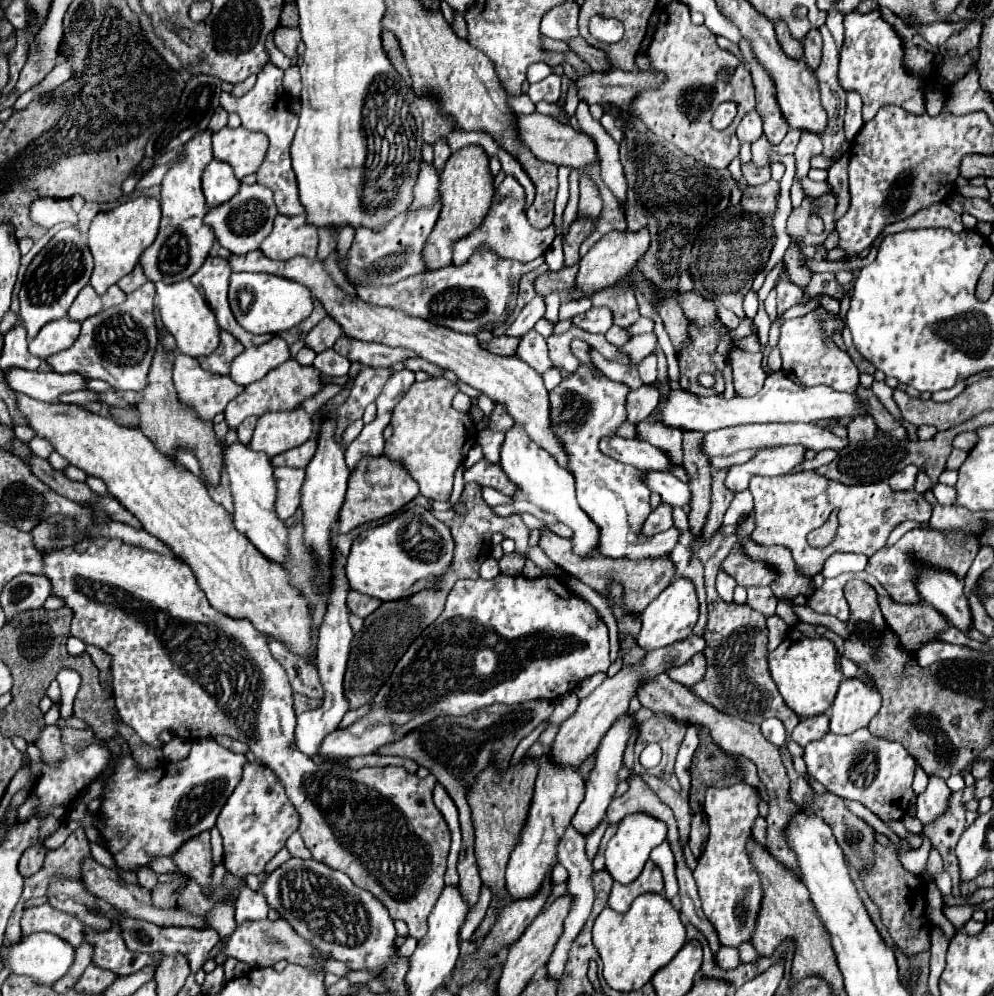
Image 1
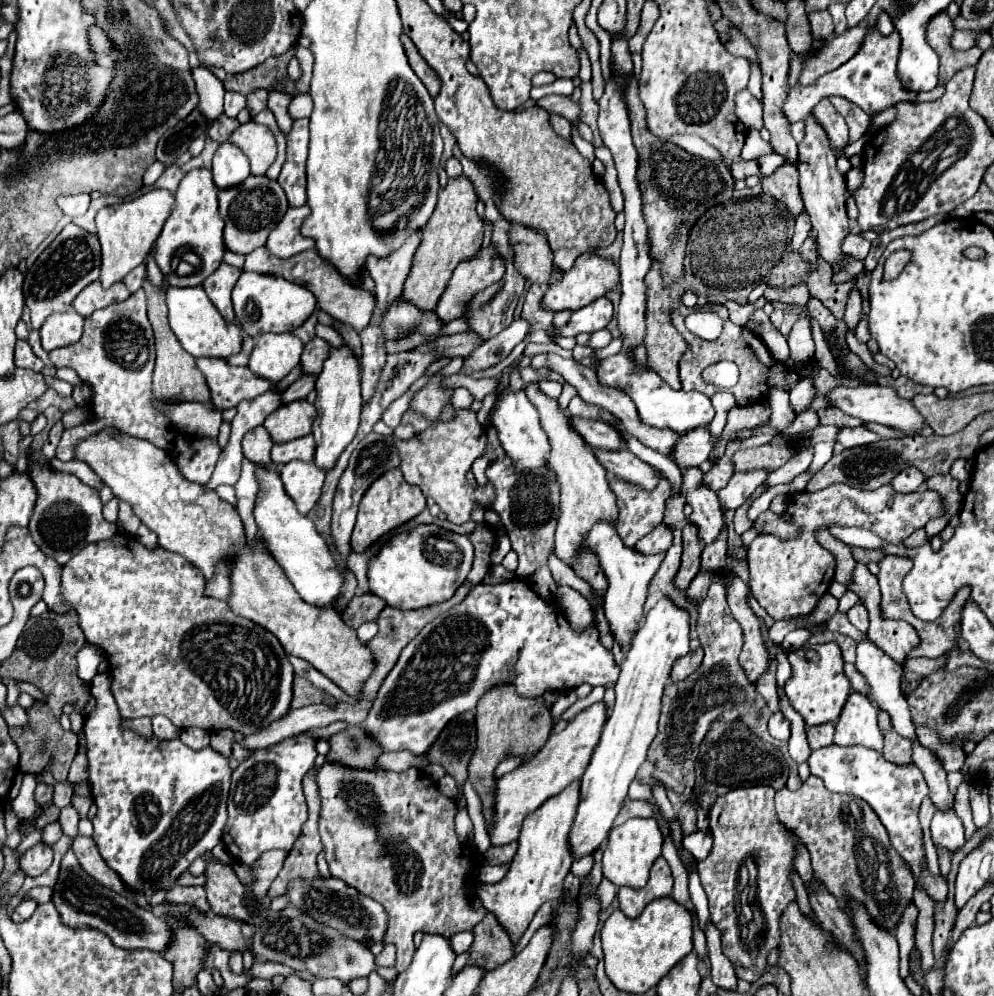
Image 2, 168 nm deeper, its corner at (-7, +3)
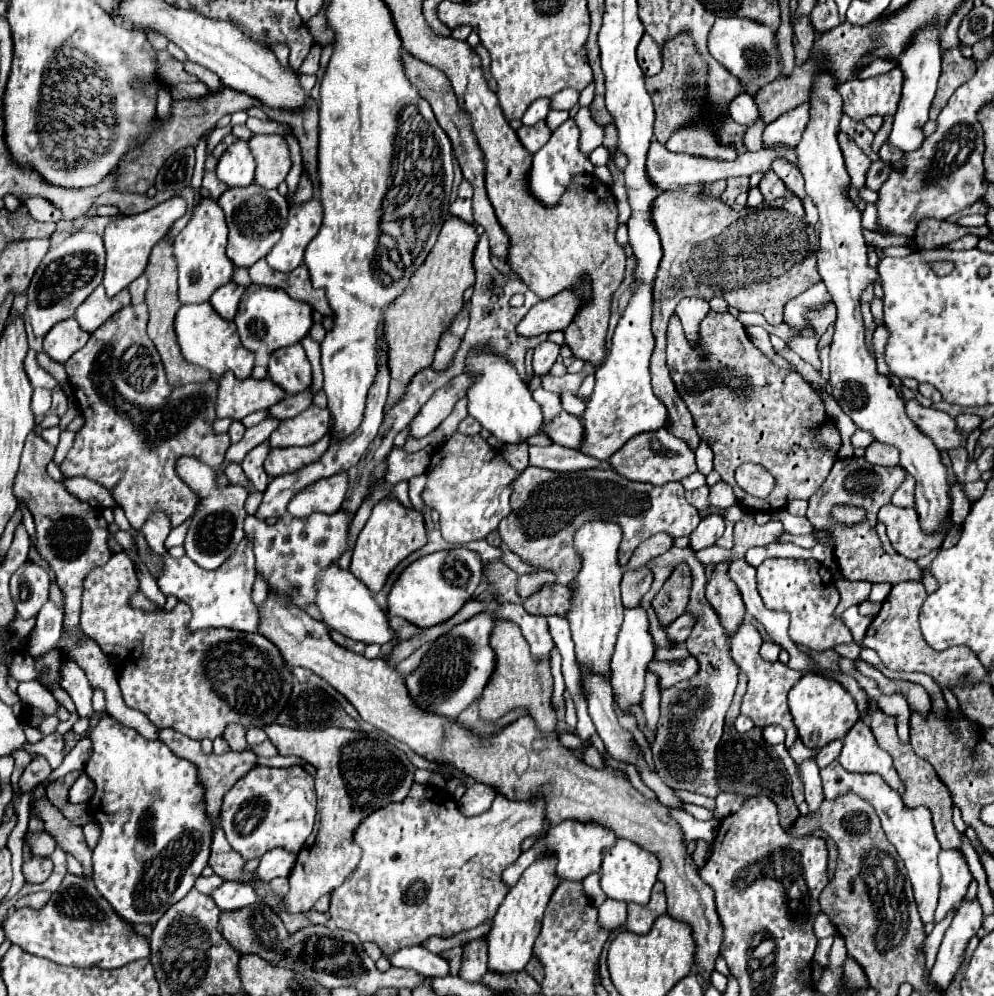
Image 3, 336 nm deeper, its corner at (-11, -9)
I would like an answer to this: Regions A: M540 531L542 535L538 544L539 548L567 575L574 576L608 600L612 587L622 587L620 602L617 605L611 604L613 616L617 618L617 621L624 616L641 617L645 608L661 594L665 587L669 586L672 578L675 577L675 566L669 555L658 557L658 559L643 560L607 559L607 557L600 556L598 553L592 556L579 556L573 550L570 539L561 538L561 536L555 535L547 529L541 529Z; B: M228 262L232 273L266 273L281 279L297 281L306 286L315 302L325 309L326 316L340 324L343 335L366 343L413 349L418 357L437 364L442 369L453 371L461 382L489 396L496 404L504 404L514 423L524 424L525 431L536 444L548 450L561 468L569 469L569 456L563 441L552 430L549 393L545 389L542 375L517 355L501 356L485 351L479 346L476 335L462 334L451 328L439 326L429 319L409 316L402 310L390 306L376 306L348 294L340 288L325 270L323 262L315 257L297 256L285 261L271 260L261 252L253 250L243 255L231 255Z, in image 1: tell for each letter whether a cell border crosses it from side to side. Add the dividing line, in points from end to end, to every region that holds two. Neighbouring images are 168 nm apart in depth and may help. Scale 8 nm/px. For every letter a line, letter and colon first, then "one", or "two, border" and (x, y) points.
A: one
B: one

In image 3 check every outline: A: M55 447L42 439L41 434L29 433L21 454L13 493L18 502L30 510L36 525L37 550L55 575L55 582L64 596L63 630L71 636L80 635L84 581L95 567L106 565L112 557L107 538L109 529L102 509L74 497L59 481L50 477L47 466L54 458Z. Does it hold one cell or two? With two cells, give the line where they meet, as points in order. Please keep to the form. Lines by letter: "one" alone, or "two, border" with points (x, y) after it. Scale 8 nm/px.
A: one

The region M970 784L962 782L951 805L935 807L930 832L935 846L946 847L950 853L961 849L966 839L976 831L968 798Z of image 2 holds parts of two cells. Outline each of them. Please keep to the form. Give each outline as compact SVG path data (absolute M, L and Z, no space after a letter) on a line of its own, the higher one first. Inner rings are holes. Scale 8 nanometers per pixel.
M962 782L960 787L958 787L958 793L954 796L954 801L952 802L955 806L956 814L962 819L963 825L965 827L965 837L969 838L976 831L976 825L972 820L973 815L971 811L971 805L968 798L968 792L970 789L970 784Z
M955 806L935 807L934 817L930 823L930 832L935 846L946 847L950 853L961 849L966 842L965 827L956 814Z

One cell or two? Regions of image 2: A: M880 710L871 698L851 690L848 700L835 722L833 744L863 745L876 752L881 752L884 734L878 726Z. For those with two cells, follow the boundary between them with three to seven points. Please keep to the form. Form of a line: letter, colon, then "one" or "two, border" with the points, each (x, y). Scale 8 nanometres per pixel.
A: one

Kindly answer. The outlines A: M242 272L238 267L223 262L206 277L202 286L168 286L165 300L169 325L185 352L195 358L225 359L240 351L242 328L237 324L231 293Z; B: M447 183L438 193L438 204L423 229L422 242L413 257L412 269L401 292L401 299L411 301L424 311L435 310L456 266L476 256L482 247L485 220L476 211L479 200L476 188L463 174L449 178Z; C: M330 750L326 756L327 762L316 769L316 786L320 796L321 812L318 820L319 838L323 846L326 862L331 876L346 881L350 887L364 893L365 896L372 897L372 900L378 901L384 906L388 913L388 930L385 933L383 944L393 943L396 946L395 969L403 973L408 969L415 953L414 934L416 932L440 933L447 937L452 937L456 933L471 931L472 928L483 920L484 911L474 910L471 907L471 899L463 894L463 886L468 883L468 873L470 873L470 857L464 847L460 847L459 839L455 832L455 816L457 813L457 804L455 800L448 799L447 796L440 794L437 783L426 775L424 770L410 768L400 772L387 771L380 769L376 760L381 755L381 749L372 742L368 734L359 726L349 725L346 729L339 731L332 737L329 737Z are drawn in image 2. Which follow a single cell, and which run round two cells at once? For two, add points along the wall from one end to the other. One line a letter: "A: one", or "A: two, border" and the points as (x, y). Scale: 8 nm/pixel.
A: two, border (201, 286), (221, 316), (227, 322), (236, 324)
B: one
C: two, border (327, 761), (336, 761), (349, 767), (379, 769)

